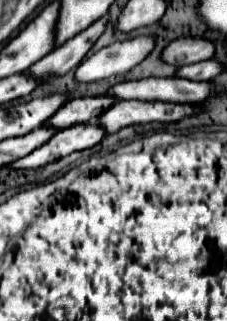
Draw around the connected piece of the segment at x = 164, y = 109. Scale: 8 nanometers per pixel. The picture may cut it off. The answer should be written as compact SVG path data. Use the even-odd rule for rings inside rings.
M119 100L99 118L99 126L105 134L115 134L125 126L145 122L177 122L183 116L195 112L193 104L169 104L169 102L139 102Z

